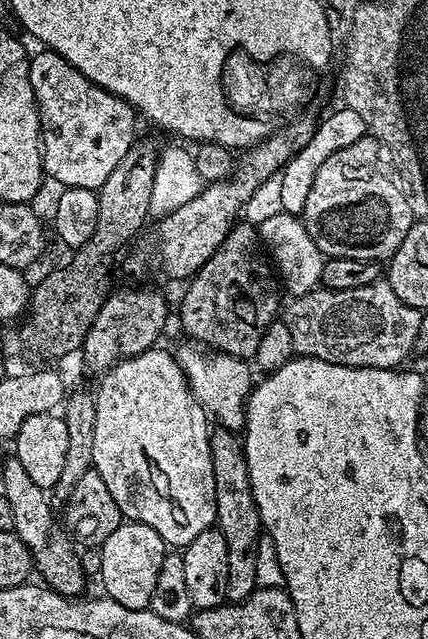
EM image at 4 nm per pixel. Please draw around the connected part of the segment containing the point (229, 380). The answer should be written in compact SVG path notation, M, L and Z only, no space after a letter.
M188 344L176 349L175 356L185 372L189 387L196 395L197 401L204 405L206 412L213 416L222 428L230 432L242 432L245 425L247 392L252 382L248 367L250 364L242 358L216 351L207 352L196 344Z

